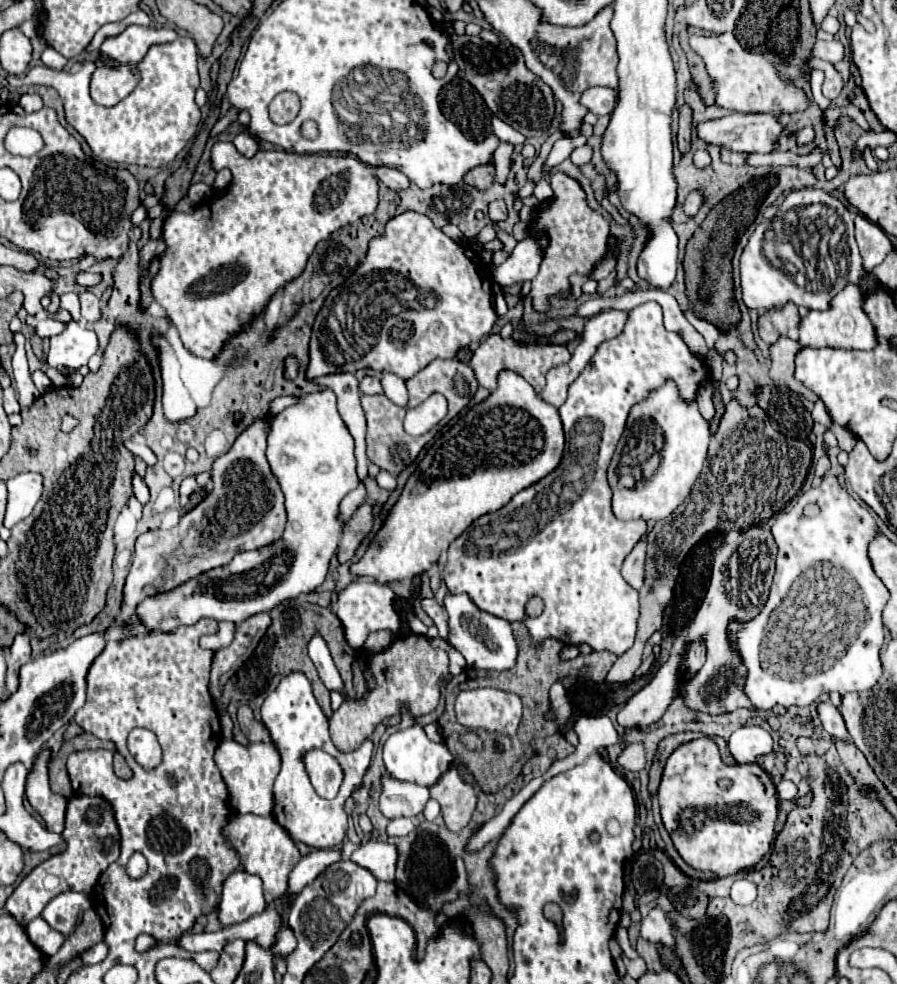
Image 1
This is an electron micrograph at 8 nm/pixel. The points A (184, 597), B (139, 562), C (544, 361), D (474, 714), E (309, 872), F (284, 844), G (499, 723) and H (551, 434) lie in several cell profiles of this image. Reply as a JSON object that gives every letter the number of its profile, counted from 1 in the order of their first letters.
{"A":1,"B":2,"C":3,"D":4,"E":5,"F":6,"G":4,"H":7}

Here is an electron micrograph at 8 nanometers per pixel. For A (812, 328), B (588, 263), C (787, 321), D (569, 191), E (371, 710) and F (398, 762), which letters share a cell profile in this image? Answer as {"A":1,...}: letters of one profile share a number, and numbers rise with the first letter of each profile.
{"A":1,"B":2,"C":3,"D":2,"E":4,"F":5}

